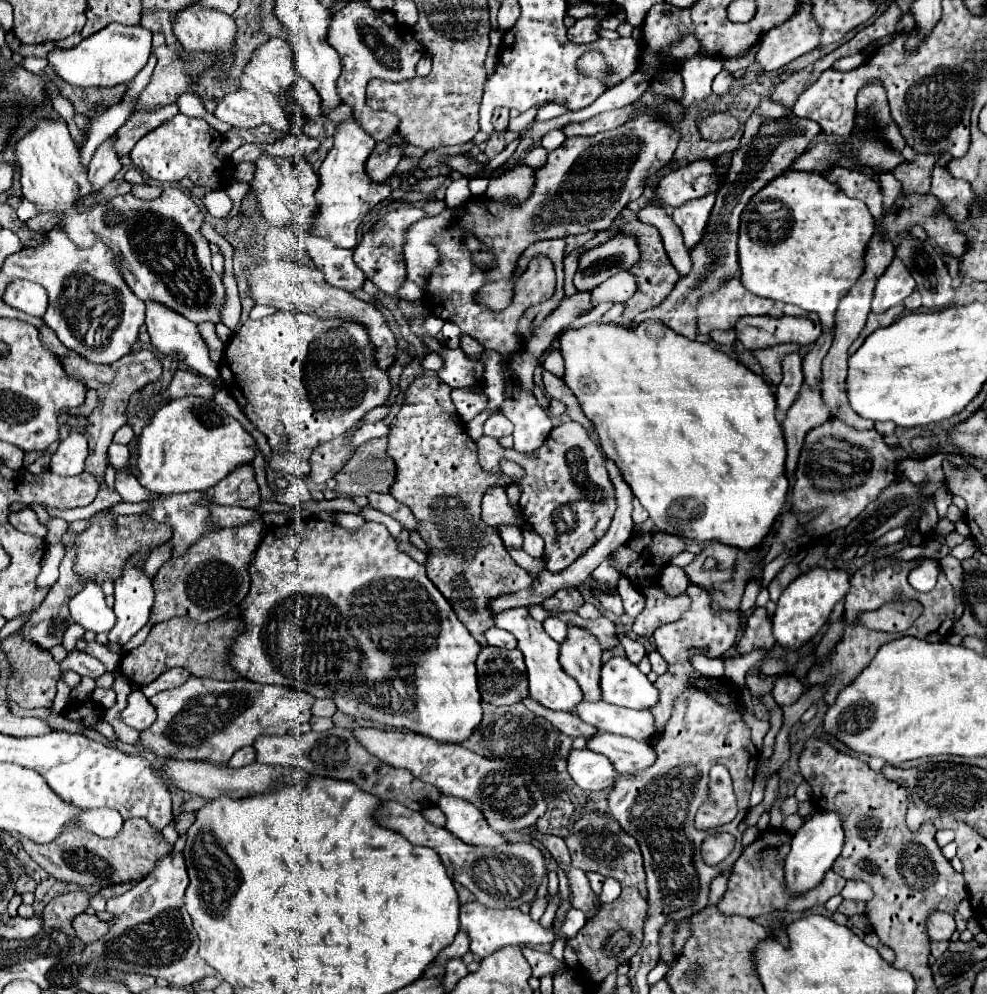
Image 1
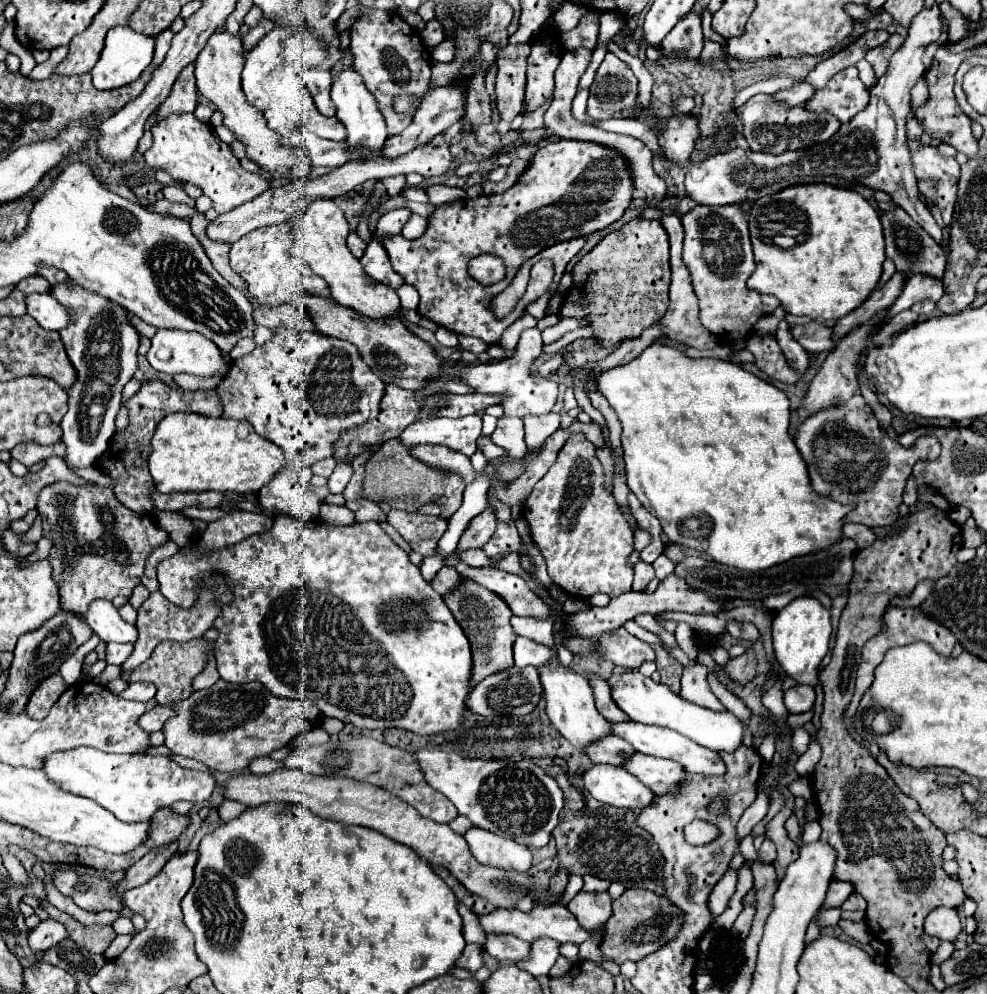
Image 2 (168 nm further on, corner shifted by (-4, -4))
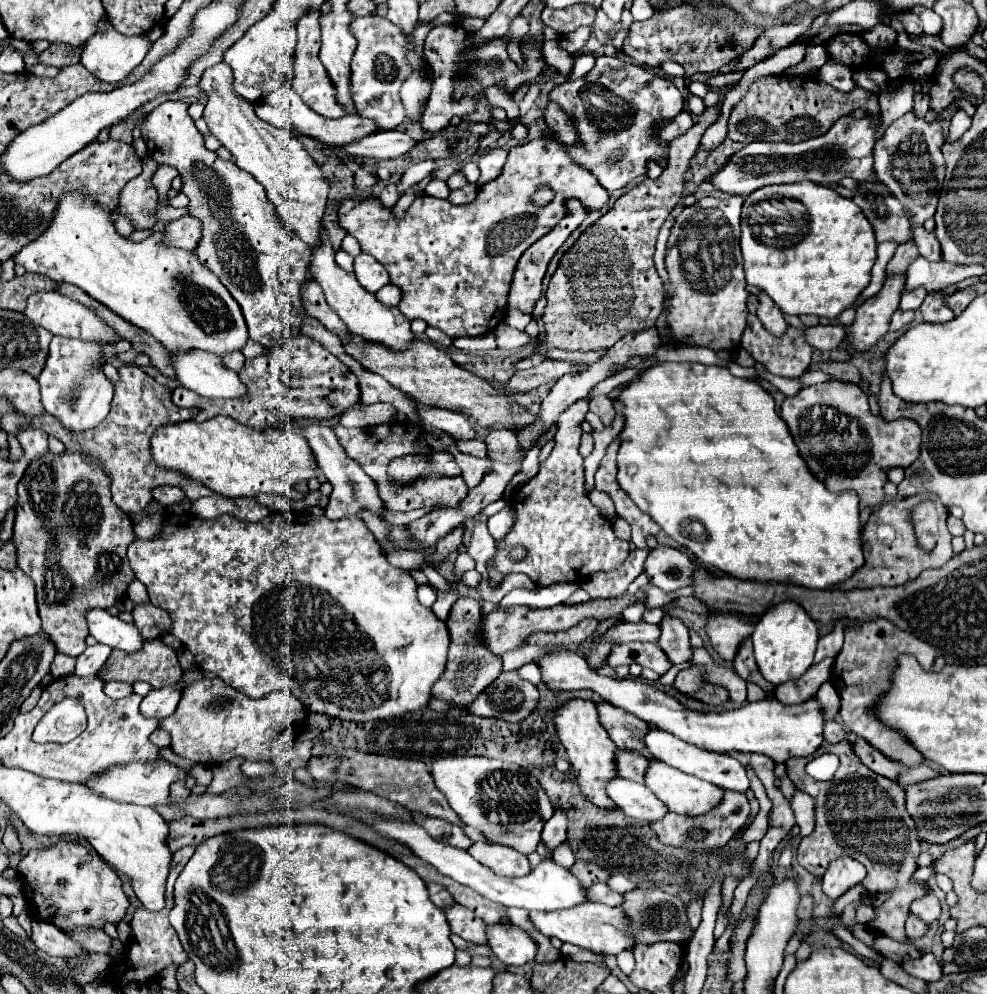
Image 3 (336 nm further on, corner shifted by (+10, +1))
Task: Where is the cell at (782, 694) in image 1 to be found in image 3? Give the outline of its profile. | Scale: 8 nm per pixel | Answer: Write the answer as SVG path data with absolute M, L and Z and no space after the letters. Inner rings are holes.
M823 658L819 664L813 664L799 680L791 680L775 688L775 698L783 704L801 704L813 698L819 686L831 678L833 658Z

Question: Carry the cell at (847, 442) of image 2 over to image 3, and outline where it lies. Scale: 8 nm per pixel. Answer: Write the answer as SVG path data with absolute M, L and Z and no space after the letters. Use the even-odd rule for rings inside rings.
M827 382L807 386L797 396L785 398L781 418L787 422L811 472L831 492L855 490L859 494L861 508L875 508L883 502L887 468L907 468L919 456L921 428L907 418L887 422L871 414L867 394L857 384Z

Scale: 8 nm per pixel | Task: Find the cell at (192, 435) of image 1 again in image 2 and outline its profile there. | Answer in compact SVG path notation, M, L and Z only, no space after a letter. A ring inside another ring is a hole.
M171 413L155 429L149 455L149 473L161 493L233 491L249 493L267 485L283 467L283 451L255 433L247 421L205 417L199 413Z

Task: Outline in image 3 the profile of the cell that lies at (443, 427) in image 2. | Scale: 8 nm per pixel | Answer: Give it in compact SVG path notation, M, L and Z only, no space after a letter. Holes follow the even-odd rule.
M469 440L469 442L457 442L459 450L471 456L479 456L479 458L487 458L487 444L481 440Z

